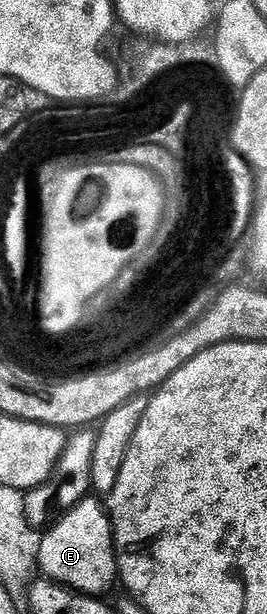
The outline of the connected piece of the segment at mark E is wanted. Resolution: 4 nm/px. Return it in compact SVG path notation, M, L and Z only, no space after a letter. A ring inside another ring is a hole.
M85 496L67 512L61 513L43 531L40 538L40 561L38 570L45 579L59 582L61 586L85 596L104 596L104 593L118 578L116 569L116 552L112 544L112 520L108 511L102 505L101 499L96 496Z

